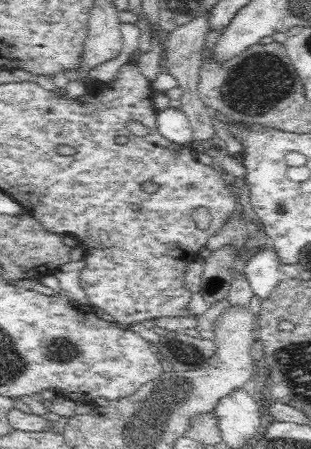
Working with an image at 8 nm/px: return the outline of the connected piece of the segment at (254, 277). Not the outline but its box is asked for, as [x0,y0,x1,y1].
[242,246,283,301]

